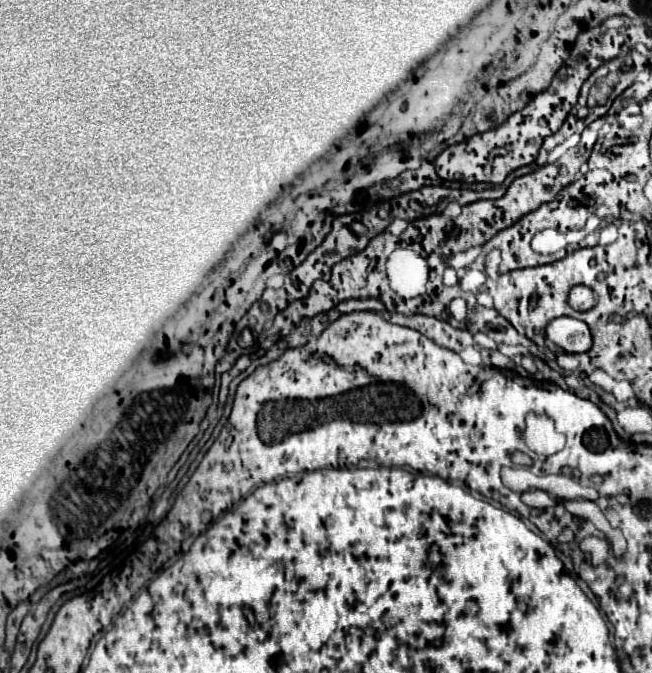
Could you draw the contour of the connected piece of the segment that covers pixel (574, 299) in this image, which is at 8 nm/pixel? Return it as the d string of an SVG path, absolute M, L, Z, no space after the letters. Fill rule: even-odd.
M581 284L571 288L571 292L569 292L569 306L571 306L573 310L585 312L585 310L593 308L593 304L595 304L595 294L593 294L591 288L581 286Z

